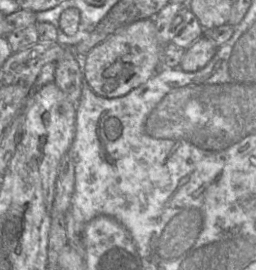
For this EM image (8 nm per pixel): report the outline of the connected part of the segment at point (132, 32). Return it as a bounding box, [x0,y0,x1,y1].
[81,19,160,98]

